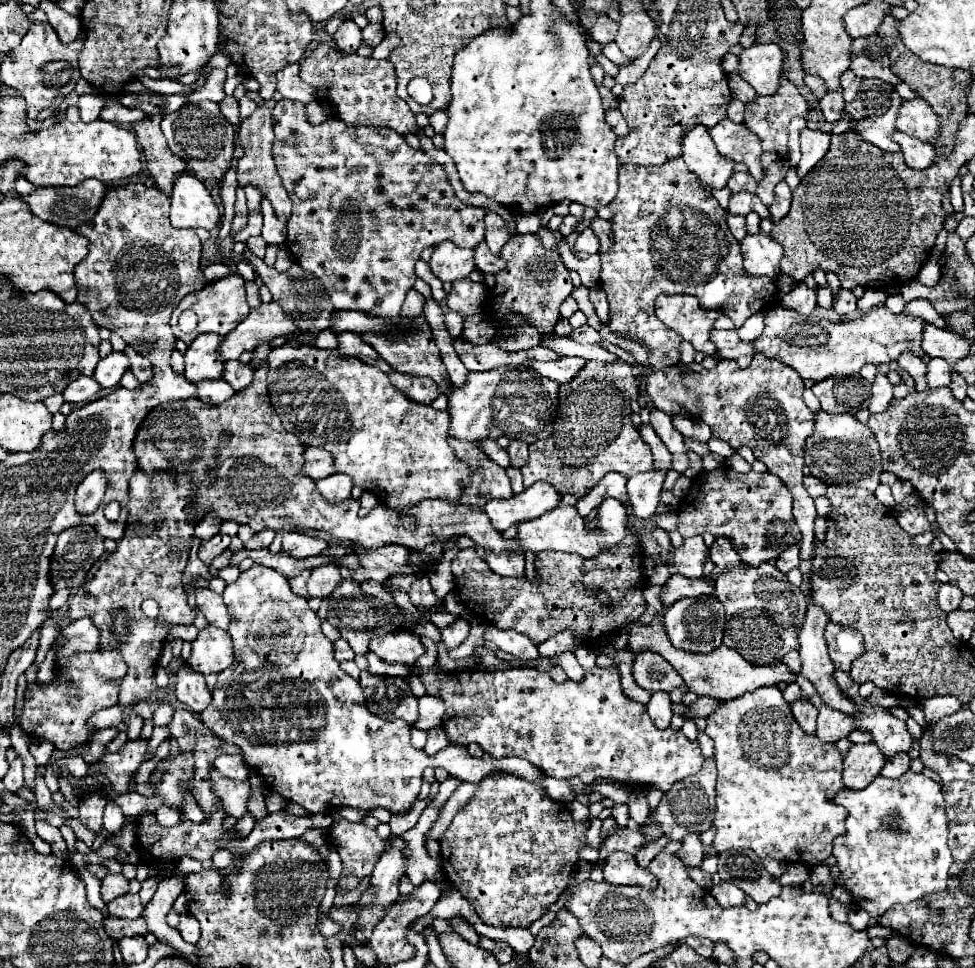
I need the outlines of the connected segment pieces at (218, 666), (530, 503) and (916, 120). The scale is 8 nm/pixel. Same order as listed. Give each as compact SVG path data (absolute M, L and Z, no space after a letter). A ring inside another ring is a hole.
M209 625L203 631L199 631L197 639L191 645L191 657L185 663L203 675L221 673L233 663L233 643L227 631L223 629L215 629Z
M535 483L525 489L521 495L513 495L511 499L491 499L483 507L493 527L497 531L505 531L507 527L535 519L545 511L559 505L561 493L551 483Z
M923 99L901 101L895 125L897 131L919 137L923 141L931 141L939 135L939 117Z

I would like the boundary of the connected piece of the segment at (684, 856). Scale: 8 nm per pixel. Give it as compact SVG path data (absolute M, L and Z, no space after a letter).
M687 835L681 841L681 849L675 853L687 867L701 867L701 861L705 857L705 847L699 841L699 835Z

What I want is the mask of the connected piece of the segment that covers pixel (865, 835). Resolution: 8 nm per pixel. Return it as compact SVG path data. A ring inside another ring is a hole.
M907 771L899 779L885 779L879 775L861 791L839 791L835 795L835 803L843 805L849 813L845 819L845 833L833 841L833 855L843 877L843 887L851 893L853 901L871 917L883 915L897 903L911 903L927 893L947 889L953 857L947 847L947 817L939 783L925 777L923 773L913 771Z

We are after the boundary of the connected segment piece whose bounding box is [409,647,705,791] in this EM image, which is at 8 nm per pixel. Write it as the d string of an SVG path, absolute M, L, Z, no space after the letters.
M477 647L473 651L473 657L477 663L463 671L441 671L437 665L431 669L409 667L409 675L417 675L423 681L427 695L435 695L445 701L443 729L451 745L479 743L483 751L495 759L515 755L531 761L545 775L555 779L579 777L583 783L591 783L595 779L611 779L617 783L655 785L661 791L669 791L673 783L697 773L705 761L697 741L689 741L681 731L673 731L671 727L661 731L653 725L645 711L645 705L631 701L623 693L619 671L615 667L593 667L581 683L555 683L547 671L527 667L509 669L503 661L495 665L493 651L487 647Z

